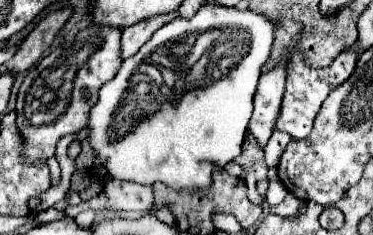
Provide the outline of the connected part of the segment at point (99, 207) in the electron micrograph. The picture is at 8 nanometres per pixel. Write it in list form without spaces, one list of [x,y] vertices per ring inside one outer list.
[[[108,180],[98,196],[76,206],[68,206],[65,213],[68,217],[75,218],[86,210],[94,210],[94,212],[150,210],[152,204],[154,204],[154,186],[144,186],[144,184],[124,182],[124,180],[112,180],[112,182]]]

